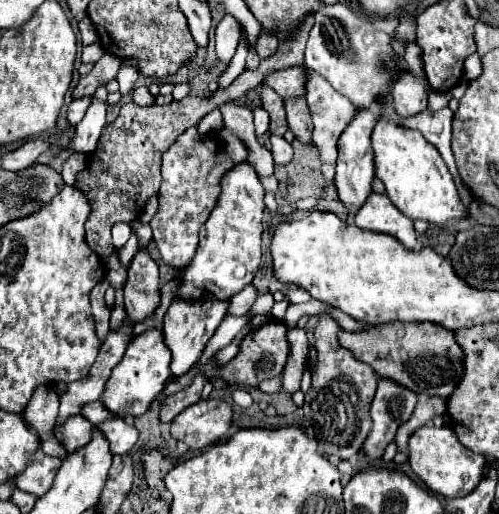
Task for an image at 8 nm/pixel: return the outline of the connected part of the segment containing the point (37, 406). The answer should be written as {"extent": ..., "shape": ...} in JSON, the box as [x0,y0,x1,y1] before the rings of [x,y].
{"extent":[23,386,67,459],"shape":[[[39,386],[31,396],[23,418],[29,428],[32,427],[41,439],[41,450],[45,454],[63,459],[67,456],[64,446],[55,438],[53,427],[59,412],[59,396],[49,386]]]}

